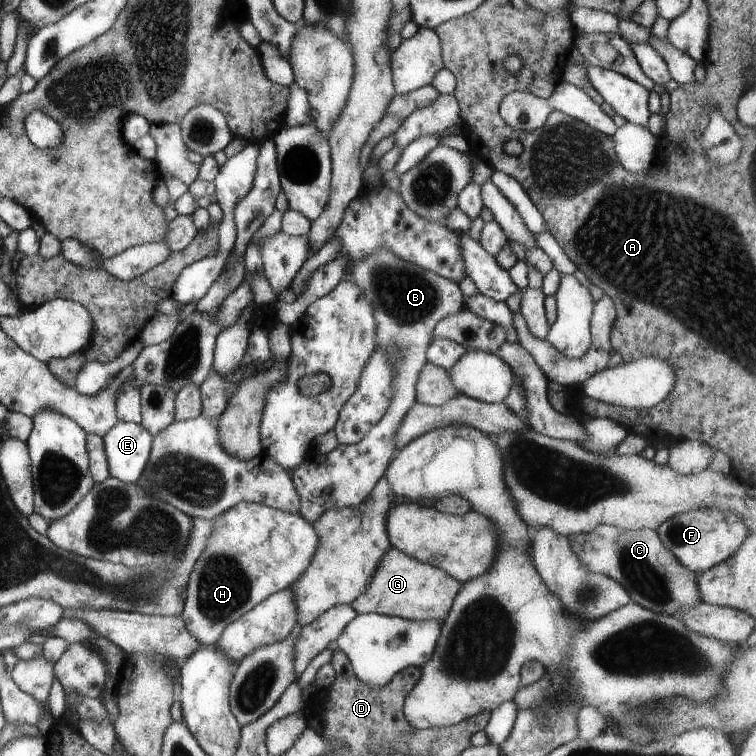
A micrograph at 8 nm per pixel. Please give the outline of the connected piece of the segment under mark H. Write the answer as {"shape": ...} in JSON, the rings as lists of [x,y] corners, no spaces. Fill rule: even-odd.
{"shape":[[[243,501],[216,516],[205,548],[187,578],[181,620],[200,646],[213,645],[226,626],[266,596],[290,587],[313,558],[317,533],[298,514]]]}

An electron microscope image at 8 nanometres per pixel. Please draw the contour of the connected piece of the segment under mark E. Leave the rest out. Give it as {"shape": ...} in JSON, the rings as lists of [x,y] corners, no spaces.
{"shape":[[[116,422],[102,439],[108,475],[135,482],[147,464],[153,436],[140,424]]]}

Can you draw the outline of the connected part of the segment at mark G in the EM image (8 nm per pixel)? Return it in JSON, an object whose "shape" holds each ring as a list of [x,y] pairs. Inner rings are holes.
{"shape":[[[389,548],[377,560],[376,568],[371,574],[371,580],[367,582],[365,590],[349,602],[349,606],[354,608],[357,614],[375,613],[385,616],[402,618],[403,620],[429,619],[443,621],[445,614],[449,612],[449,606],[453,604],[453,598],[461,588],[461,583],[457,582],[445,572],[423,564],[419,560],[411,558],[399,552],[396,548]]]}

